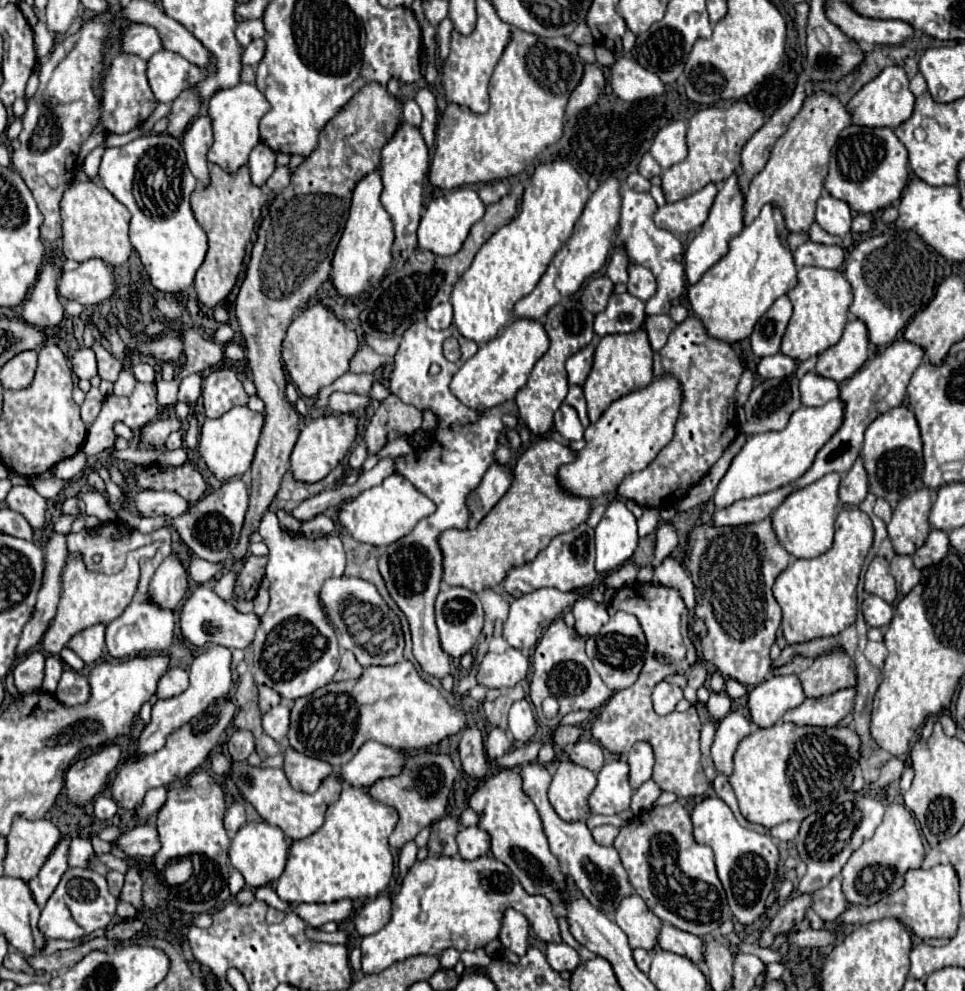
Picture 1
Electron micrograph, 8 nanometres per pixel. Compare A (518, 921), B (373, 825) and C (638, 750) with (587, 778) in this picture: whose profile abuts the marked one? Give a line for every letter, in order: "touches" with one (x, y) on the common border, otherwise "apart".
A: apart
B: apart
C: apart

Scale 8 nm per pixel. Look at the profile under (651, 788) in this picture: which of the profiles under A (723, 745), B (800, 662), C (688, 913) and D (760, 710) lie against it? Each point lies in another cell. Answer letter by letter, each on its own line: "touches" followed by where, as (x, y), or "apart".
A: apart
B: apart
C: touches (645, 811)
D: apart

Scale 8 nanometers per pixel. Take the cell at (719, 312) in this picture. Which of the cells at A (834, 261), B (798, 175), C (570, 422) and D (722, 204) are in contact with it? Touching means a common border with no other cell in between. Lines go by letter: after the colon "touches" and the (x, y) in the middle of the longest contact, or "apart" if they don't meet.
A: touches (794, 259)
B: touches (778, 207)
C: apart
D: touches (719, 259)

